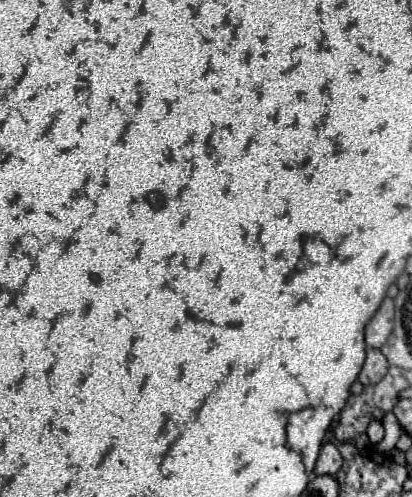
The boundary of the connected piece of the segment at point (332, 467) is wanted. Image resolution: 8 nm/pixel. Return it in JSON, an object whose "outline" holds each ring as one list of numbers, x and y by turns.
{"outline":[[324,444,322,450,320,450,320,456,318,456,318,462,316,462,316,468,314,468,314,474,316,476,334,476,342,466,342,456,338,452,338,448,334,444]]}

